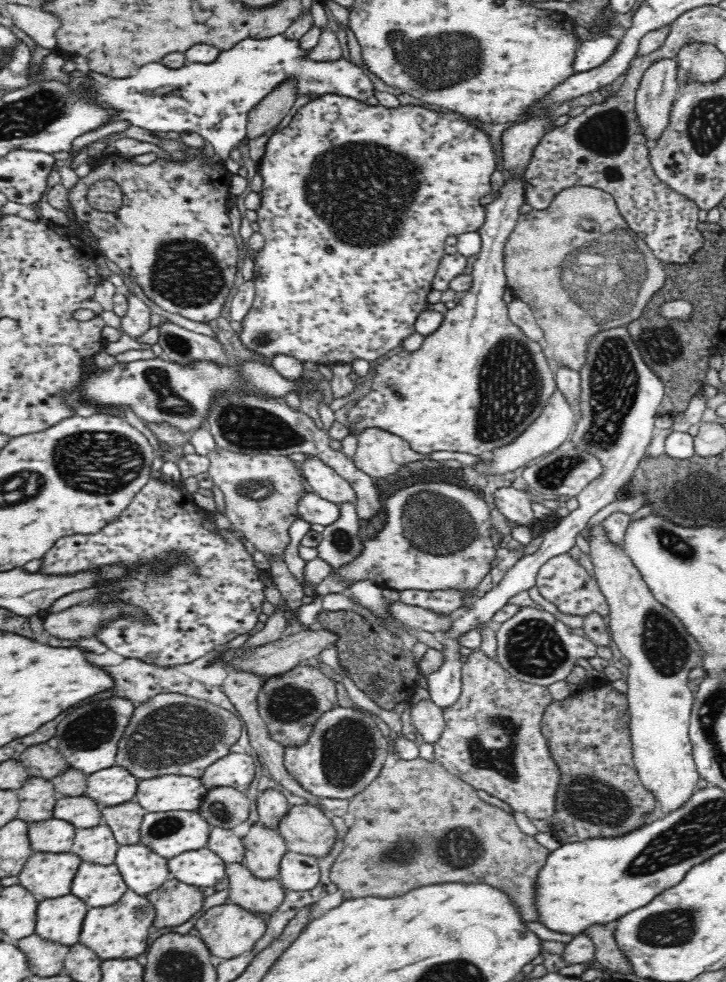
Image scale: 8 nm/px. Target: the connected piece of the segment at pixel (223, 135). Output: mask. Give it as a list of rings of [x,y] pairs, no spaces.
[[[276,35],[270,38],[253,39],[245,38],[238,42],[230,50],[221,51],[215,62],[187,63],[180,69],[164,67],[161,62],[150,62],[138,69],[134,75],[128,78],[112,78],[92,72],[93,94],[95,100],[104,108],[115,108],[117,115],[113,120],[128,120],[134,126],[146,128],[150,132],[196,132],[210,142],[214,147],[213,160],[224,161],[230,156],[230,152],[247,140],[247,116],[248,112],[262,100],[266,94],[272,92],[274,86],[280,82],[295,76],[299,94],[311,94],[313,97],[322,94],[336,93],[340,96],[348,96],[359,101],[374,96],[374,86],[364,72],[352,62],[346,62],[340,58],[338,62],[312,62],[304,60],[308,52],[303,52],[298,47],[296,39],[287,39],[284,35]]]

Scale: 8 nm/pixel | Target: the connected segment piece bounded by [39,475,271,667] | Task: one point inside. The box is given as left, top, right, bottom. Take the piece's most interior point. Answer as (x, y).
(193, 613)

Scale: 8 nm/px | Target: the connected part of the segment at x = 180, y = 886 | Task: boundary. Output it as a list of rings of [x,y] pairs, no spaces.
[[[168,878],[163,886],[147,895],[156,906],[156,928],[175,927],[190,920],[196,912],[203,911],[206,896],[199,887],[194,887],[177,878]]]

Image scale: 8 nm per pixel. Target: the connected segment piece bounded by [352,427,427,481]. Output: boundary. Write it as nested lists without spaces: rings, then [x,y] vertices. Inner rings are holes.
[[[369,427],[358,432],[353,461],[360,471],[374,480],[393,479],[395,472],[407,462],[426,459],[426,454],[414,452],[408,442],[385,429]]]

